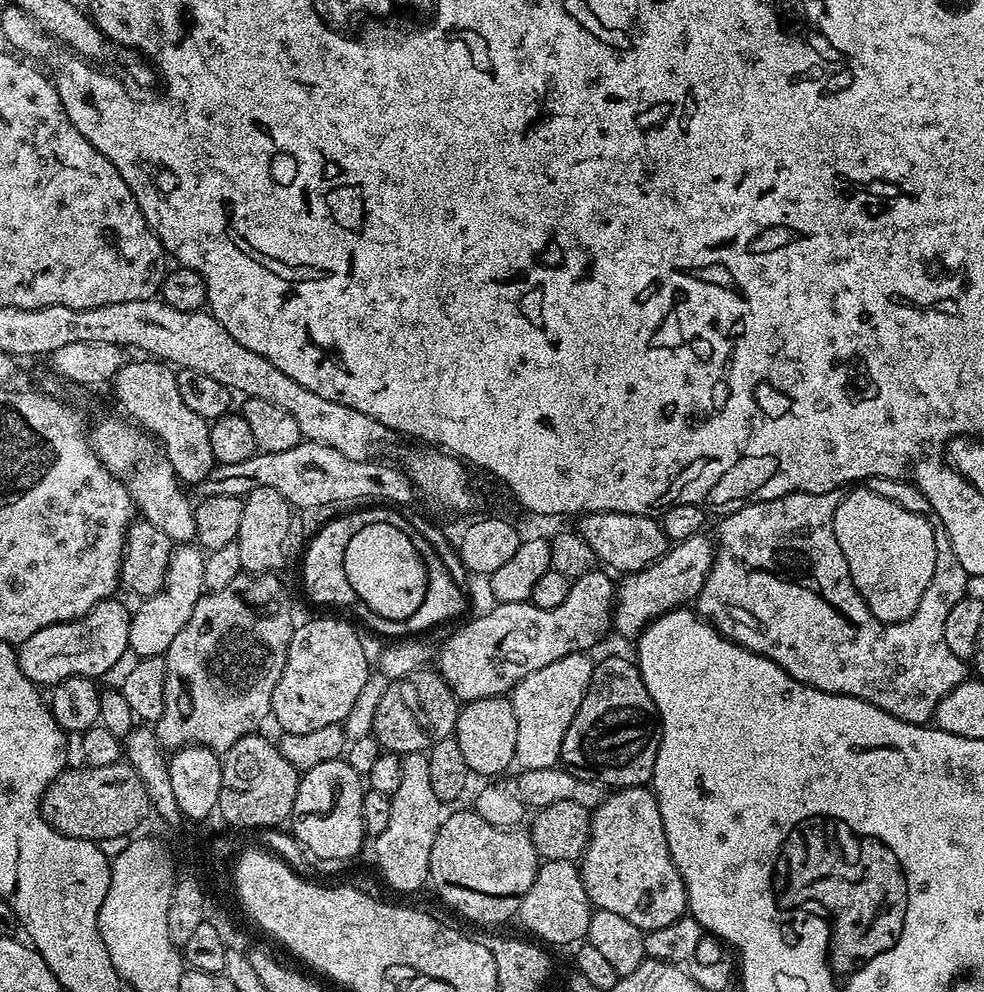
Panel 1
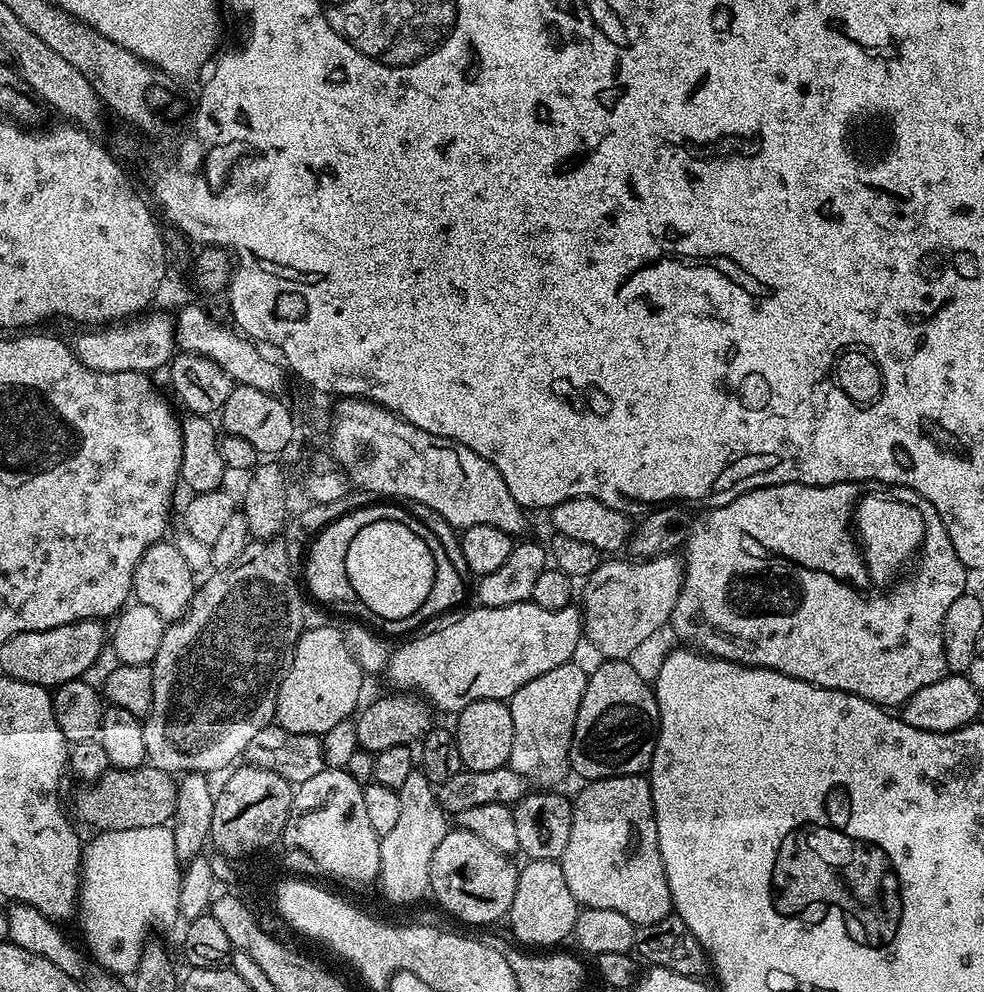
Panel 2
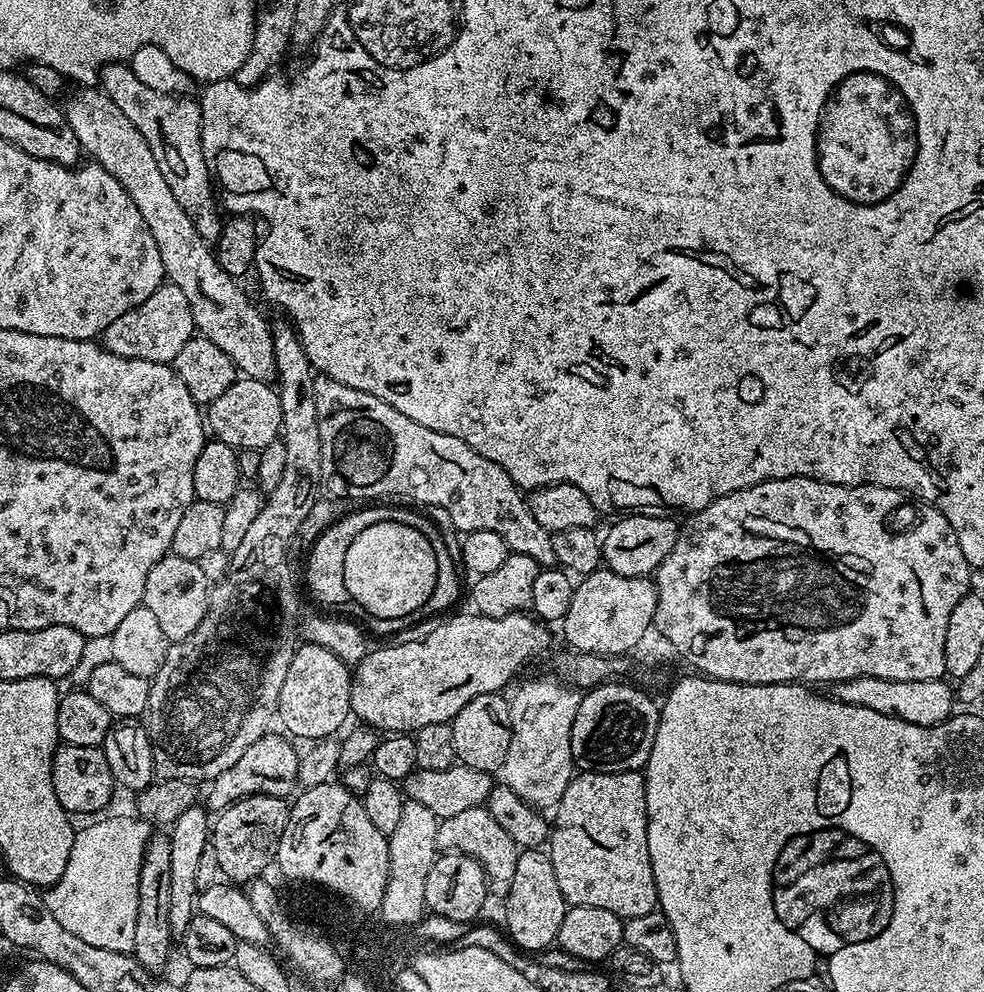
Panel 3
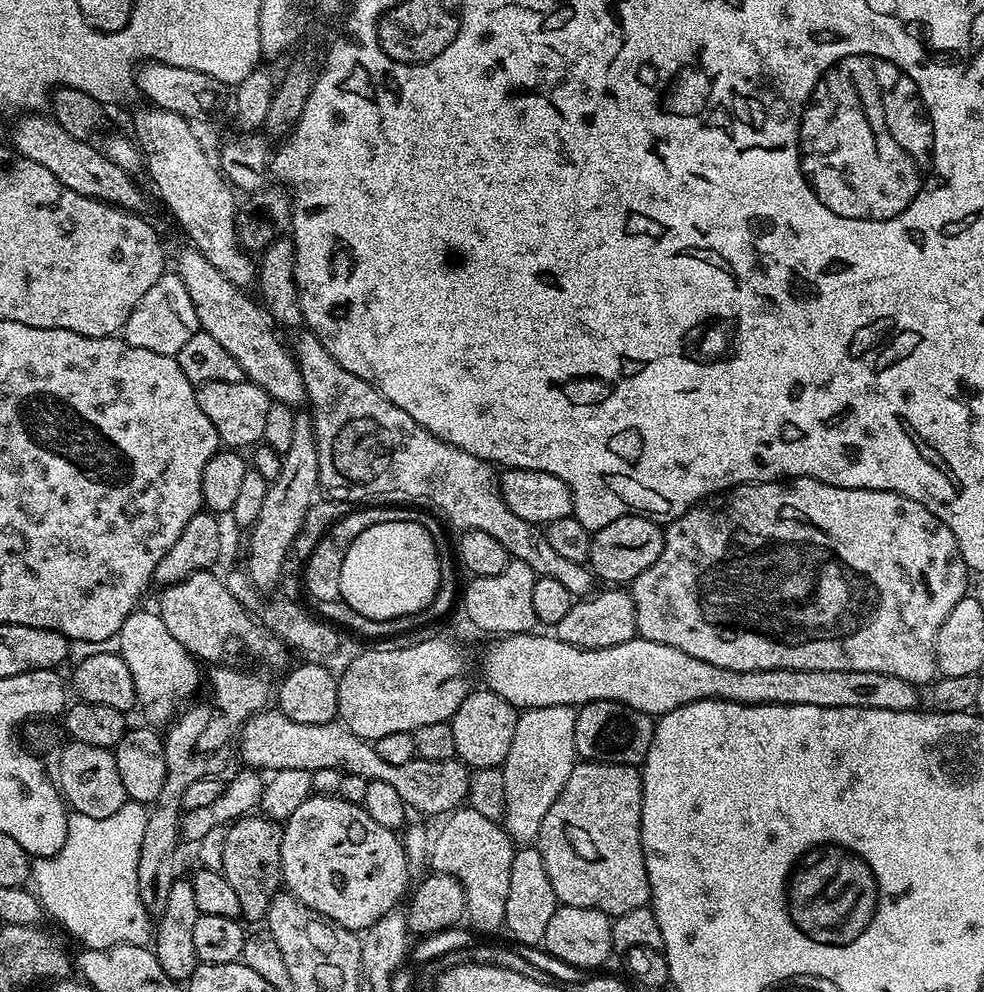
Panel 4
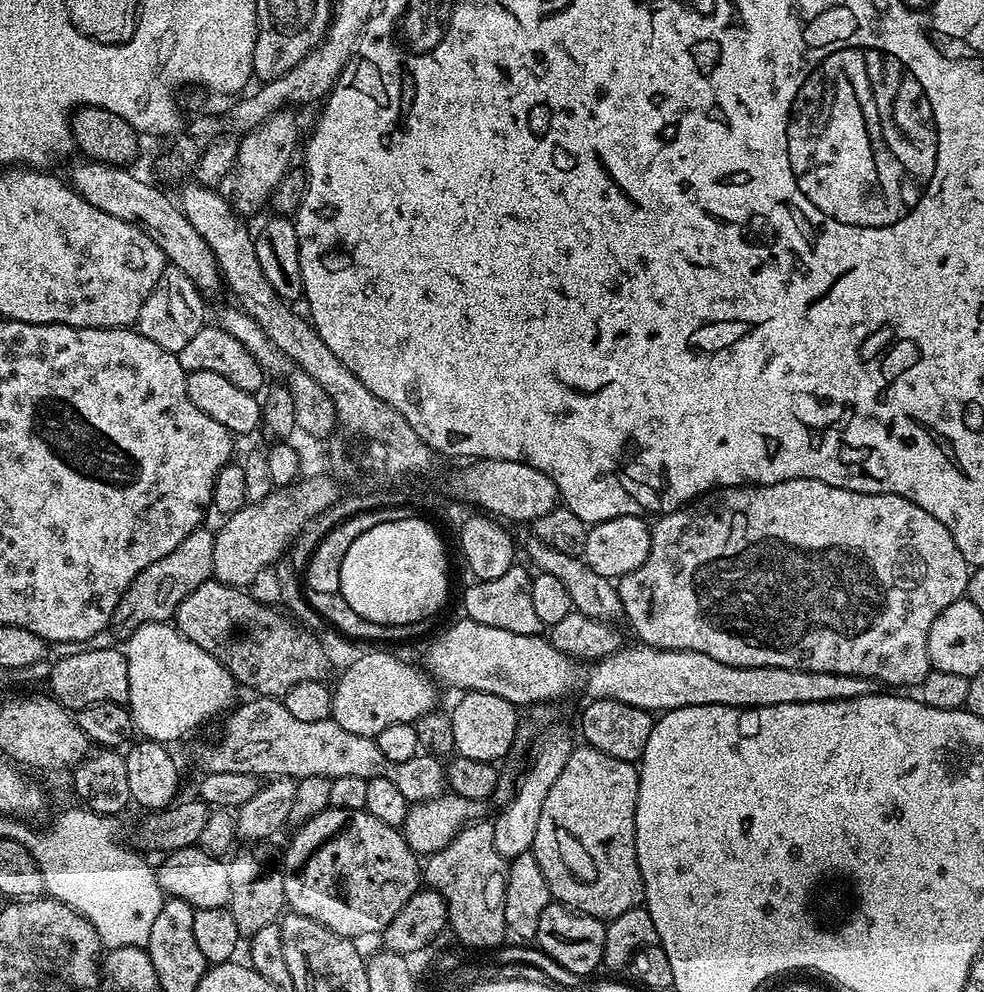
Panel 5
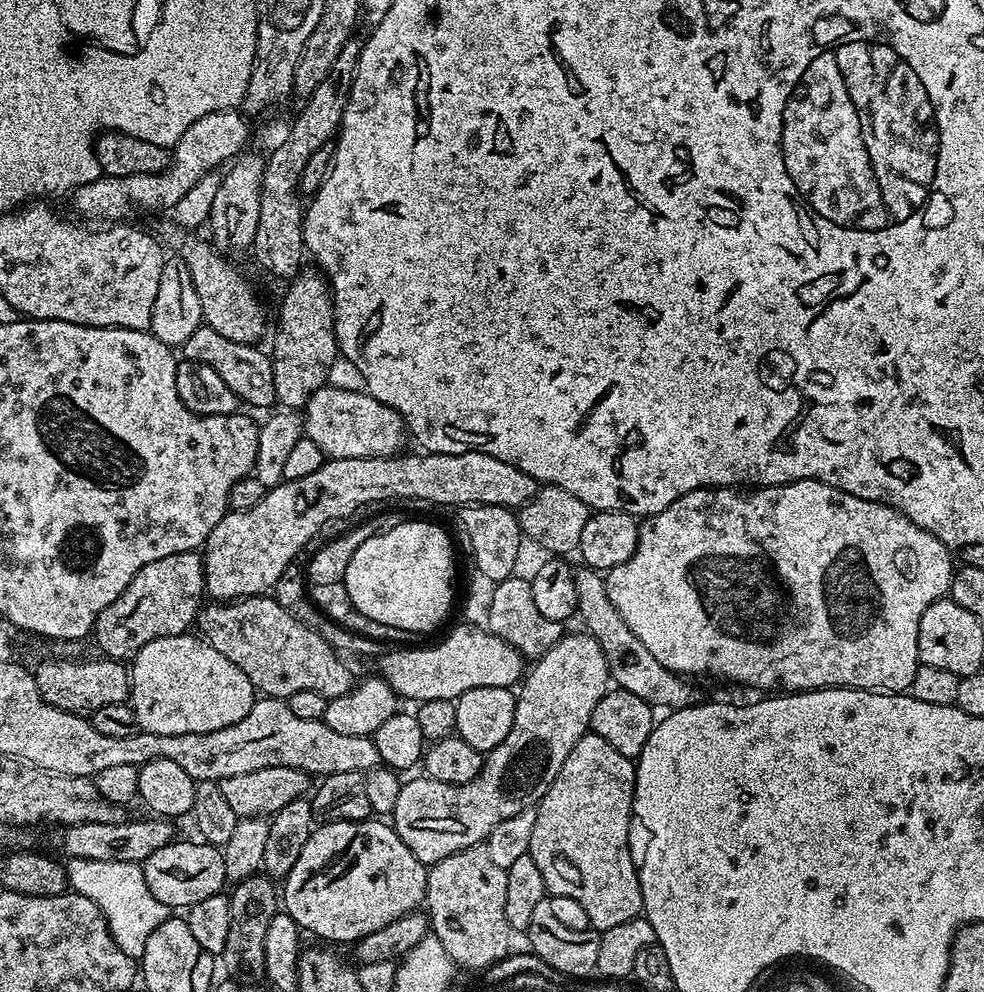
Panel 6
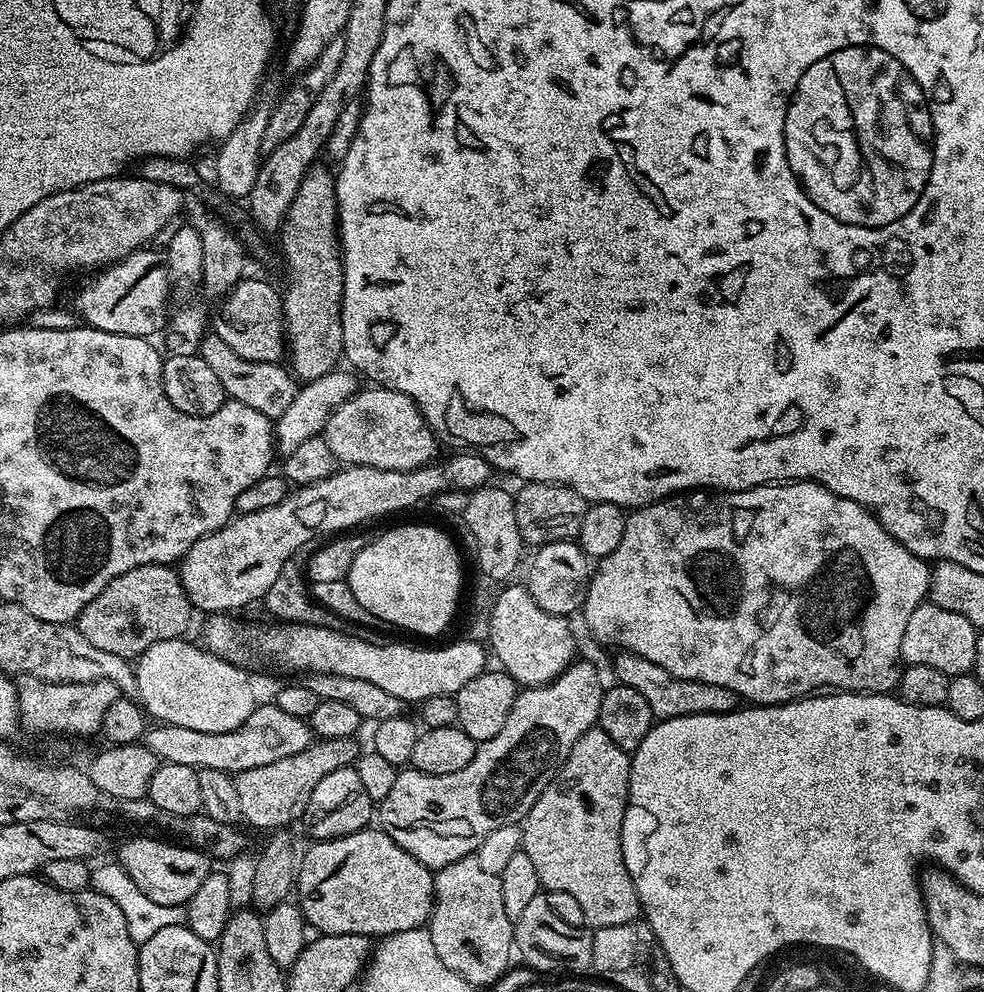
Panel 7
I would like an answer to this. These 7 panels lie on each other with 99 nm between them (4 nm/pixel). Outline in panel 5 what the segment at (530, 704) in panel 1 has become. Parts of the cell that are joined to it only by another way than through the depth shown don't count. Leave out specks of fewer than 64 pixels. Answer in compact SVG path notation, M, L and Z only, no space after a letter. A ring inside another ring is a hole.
M554 728L550 732L544 732L536 740L532 748L532 761L529 762L529 772L521 778L520 784L515 785L511 793L508 805L504 813L497 820L491 821L494 830L494 844L498 846L498 852L507 861L512 861L518 854L526 854L532 851L534 833L538 830L538 817L542 814L542 802L546 802L546 794L550 794L550 786L554 786L554 778L562 774L562 766L566 766L566 760L570 758L574 747L574 741L560 728Z

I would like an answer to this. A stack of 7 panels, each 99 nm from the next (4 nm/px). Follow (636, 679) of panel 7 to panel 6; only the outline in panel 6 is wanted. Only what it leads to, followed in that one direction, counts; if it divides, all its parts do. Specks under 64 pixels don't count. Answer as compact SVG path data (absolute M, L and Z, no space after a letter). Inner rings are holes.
M587 566L577 567L575 573L578 590L576 611L579 619L584 619L583 627L588 635L596 639L598 646L602 646L602 654L606 654L611 683L617 688L625 688L630 694L638 694L638 698L657 709L689 708L691 704L697 703L695 686L687 684L683 675L662 666L662 662L658 662L658 658L654 658L654 654L650 654L650 650L646 650L646 646L638 642L634 630L630 630L626 622L622 622L622 616L618 614L618 610L614 610L614 604L606 594L604 576L597 569Z

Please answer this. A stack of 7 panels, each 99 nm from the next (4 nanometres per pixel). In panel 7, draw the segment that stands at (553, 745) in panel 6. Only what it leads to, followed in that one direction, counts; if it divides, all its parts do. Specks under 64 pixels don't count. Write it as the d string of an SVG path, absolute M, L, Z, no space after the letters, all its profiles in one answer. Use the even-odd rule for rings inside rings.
M579 662L569 664L565 672L549 684L517 691L510 718L506 718L506 726L498 730L494 738L479 741L474 758L462 770L441 776L431 776L411 766L397 771L390 794L386 794L386 798L378 804L379 827L390 838L394 838L402 850L433 870L445 868L450 866L450 862L458 862L475 854L486 834L523 821L542 790L546 790L548 783L566 762L570 750L574 750L574 742L578 742L586 730L597 727L604 693L595 666Z

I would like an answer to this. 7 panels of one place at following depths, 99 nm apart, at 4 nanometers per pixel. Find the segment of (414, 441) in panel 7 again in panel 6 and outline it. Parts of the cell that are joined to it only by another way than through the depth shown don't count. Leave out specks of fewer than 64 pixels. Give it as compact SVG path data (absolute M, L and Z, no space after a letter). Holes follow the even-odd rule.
M325 386L315 392L302 409L304 435L315 442L325 457L370 458L371 456L395 456L406 440L404 418L390 406L378 402L367 391L351 392L348 388Z

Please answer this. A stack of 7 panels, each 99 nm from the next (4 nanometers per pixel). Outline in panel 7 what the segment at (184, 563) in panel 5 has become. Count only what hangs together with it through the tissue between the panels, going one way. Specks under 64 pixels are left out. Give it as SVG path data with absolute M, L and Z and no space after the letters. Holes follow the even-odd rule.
M147 564L118 574L76 617L74 626L97 650L125 658L138 658L150 646L185 635L194 617L192 603L180 581L179 571L167 564Z

